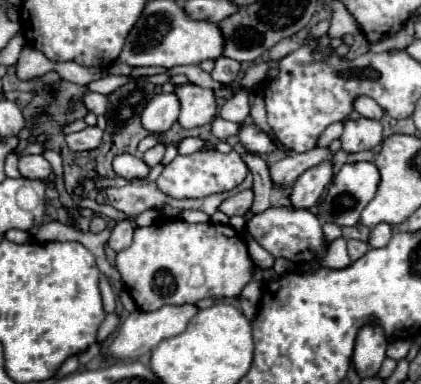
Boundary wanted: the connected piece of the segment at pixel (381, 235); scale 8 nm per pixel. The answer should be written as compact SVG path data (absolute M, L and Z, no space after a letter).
M378 224L378 226L372 228L370 238L368 238L368 244L370 244L372 248L382 248L382 246L388 244L390 236L392 236L392 228L390 228L388 224Z

